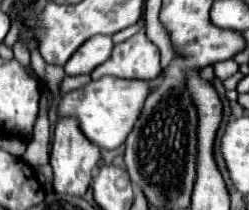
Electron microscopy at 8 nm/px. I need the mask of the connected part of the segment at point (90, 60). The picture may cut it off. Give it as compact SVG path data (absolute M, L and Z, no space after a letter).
M95 35L95 39L87 39L79 51L65 63L67 75L79 75L79 73L91 73L97 65L105 63L105 59L113 51L113 41L109 35Z

